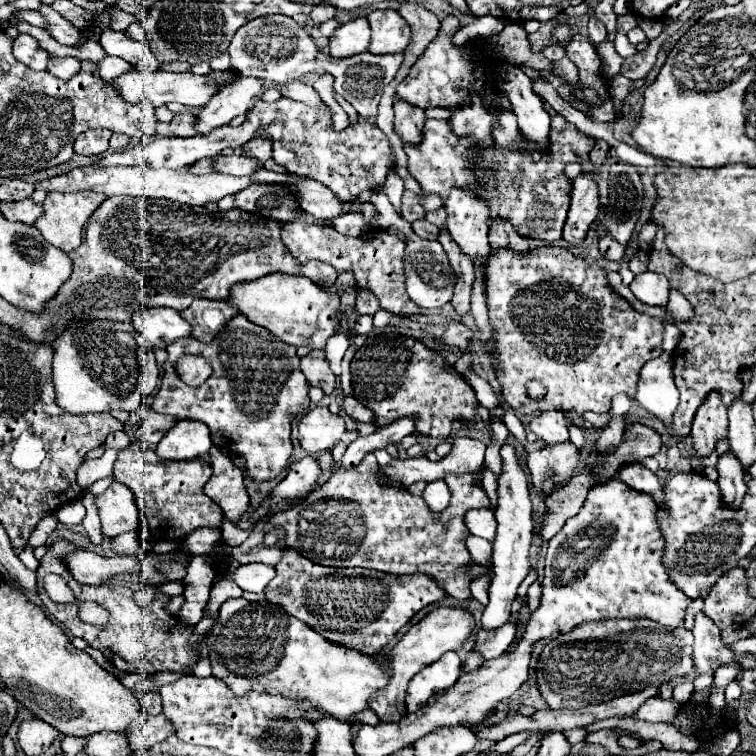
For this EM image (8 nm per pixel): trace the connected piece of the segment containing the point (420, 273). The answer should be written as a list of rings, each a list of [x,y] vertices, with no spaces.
[[[376,190],[370,198],[370,202],[376,206],[376,210],[382,214],[380,218],[380,228],[386,230],[388,234],[396,234],[400,240],[404,240],[406,244],[406,256],[404,256],[404,276],[406,276],[406,292],[410,296],[412,302],[416,302],[420,308],[442,308],[446,302],[452,300],[454,294],[454,286],[458,282],[458,276],[454,272],[454,268],[450,266],[448,256],[444,254],[440,242],[436,240],[424,240],[420,238],[412,226],[406,226],[406,222],[402,220],[402,216],[394,210],[394,206],[390,204],[388,196],[382,190]]]

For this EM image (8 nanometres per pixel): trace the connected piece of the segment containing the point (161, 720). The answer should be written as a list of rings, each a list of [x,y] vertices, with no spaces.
[[[164,714],[160,716],[150,716],[146,726],[130,736],[130,750],[138,752],[138,750],[148,750],[158,742],[164,742],[170,734],[174,734],[174,728],[170,726],[168,718],[164,718]]]

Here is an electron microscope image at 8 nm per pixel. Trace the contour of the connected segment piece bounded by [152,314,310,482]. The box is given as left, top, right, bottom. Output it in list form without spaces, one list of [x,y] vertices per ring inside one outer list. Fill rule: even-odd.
[[[238,314],[216,334],[212,342],[206,344],[188,336],[172,342],[166,348],[166,352],[168,352],[168,362],[164,364],[162,386],[154,398],[152,408],[156,412],[172,414],[180,420],[190,418],[204,422],[210,428],[214,446],[226,450],[232,456],[242,456],[246,460],[244,474],[252,482],[266,482],[280,476],[286,470],[288,458],[292,454],[292,440],[290,440],[292,420],[296,414],[310,408],[310,398],[308,398],[310,384],[300,370],[298,364],[300,358],[296,356],[296,348],[280,342],[274,334],[268,334],[268,330],[264,330],[262,326],[252,324],[244,314]],[[188,354],[202,356],[212,366],[212,376],[202,386],[188,386],[176,374],[176,362]]]

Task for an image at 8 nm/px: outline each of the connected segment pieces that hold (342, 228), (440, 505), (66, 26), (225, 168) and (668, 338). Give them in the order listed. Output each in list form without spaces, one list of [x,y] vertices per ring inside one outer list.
[[[348,212],[348,214],[332,220],[331,224],[337,232],[348,234],[348,236],[360,236],[370,230],[370,224],[364,222],[362,214],[354,214],[354,212]]]
[[[436,480],[436,482],[432,482],[432,484],[426,486],[422,498],[428,502],[428,506],[432,506],[432,510],[440,512],[440,510],[444,510],[444,508],[448,506],[448,502],[450,502],[450,490],[448,490],[446,482]]]
[[[42,4],[42,8],[38,10],[44,20],[46,20],[46,30],[60,42],[66,46],[76,46],[80,40],[80,30],[76,30],[68,20],[64,20],[56,10],[52,10],[52,6]]]
[[[238,152],[232,156],[218,156],[214,166],[222,174],[232,174],[232,176],[252,176],[260,168],[256,158],[250,158],[250,156],[238,154]]]
[[[664,322],[664,334],[662,334],[662,348],[664,348],[664,352],[670,354],[670,352],[676,348],[680,336],[682,336],[682,334],[680,334],[680,330],[678,330],[674,324]]]

